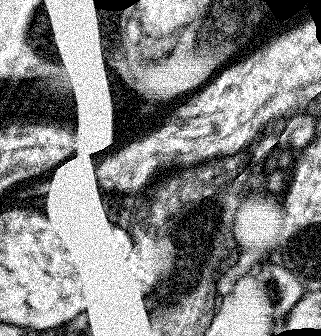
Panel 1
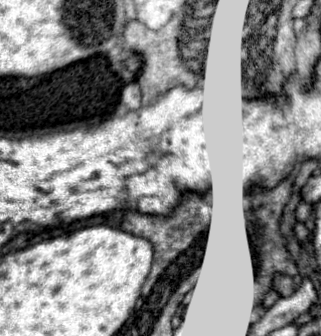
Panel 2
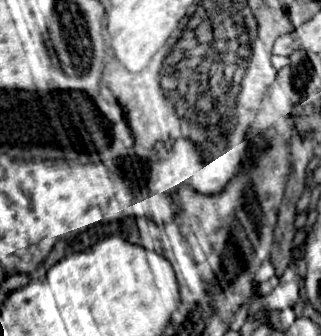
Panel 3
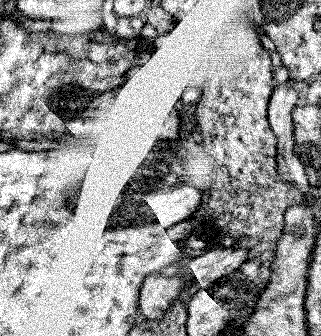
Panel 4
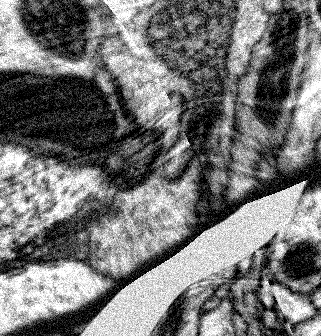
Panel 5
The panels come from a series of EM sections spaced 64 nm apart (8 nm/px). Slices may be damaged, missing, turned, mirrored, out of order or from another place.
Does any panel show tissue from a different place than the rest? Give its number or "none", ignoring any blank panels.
4

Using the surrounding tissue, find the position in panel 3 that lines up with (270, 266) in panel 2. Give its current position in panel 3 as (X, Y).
(254, 266)

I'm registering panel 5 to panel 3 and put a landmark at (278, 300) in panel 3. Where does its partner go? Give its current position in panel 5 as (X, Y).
(254, 293)

